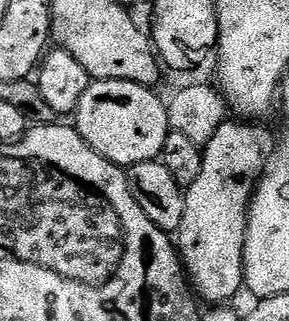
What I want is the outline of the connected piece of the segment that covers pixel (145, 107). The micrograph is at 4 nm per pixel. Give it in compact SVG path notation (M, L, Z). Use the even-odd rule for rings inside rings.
M92 80L73 113L73 127L109 162L130 166L159 160L171 131L167 104L146 84L124 80Z

